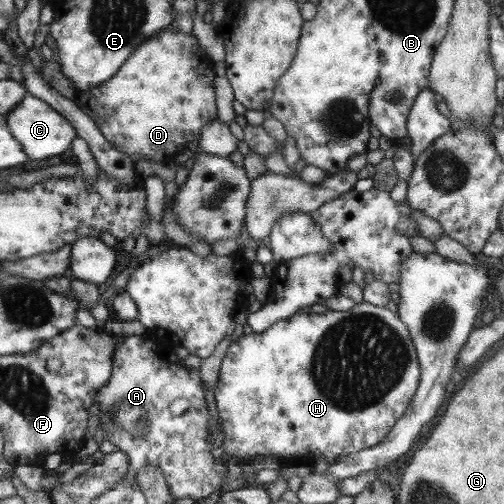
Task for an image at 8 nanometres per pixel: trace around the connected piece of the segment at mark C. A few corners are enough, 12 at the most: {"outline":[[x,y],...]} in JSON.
{"outline":[[31,93],[8,116],[31,160],[65,154],[75,126]]}

